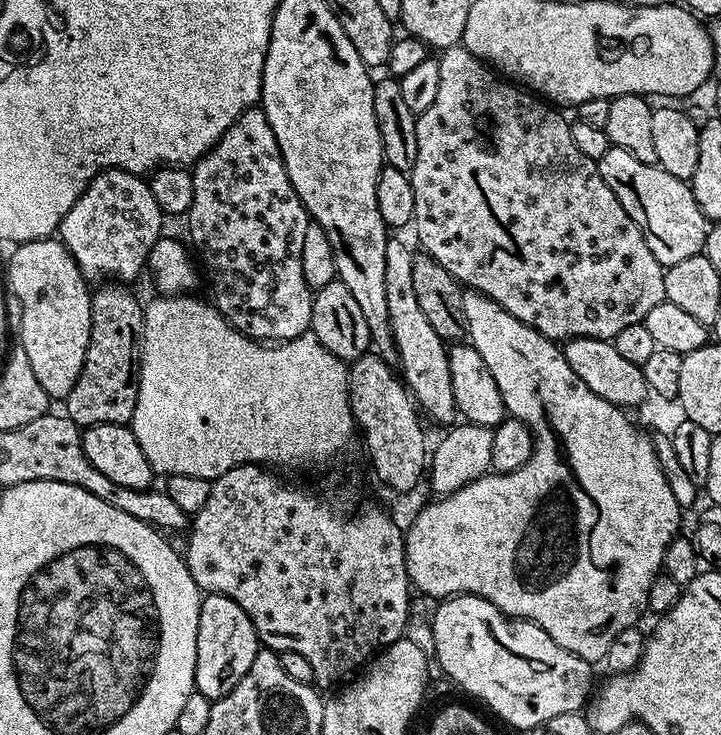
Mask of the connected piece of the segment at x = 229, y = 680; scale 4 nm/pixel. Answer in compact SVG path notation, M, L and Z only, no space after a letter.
M215 594L205 595L201 599L196 645L195 691L210 701L222 699L230 694L230 690L234 690L234 686L238 686L238 682L242 682L242 678L250 670L250 662L254 662L256 653L262 648L246 610L242 610L238 602Z

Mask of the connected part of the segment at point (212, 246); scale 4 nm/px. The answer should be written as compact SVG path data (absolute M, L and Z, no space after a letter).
M253 106L240 115L226 130L226 134L222 134L220 141L202 159L196 161L191 173L193 201L186 213L188 232L192 235L193 245L191 244L191 247L193 249L196 247L200 251L201 261L199 260L199 263L202 265L203 275L205 272L209 282L212 283L212 292L216 295L214 307L224 315L231 328L236 328L242 335L249 336L252 340L287 342L305 335L312 326L312 297L314 295L306 278L302 278L302 238L306 238L306 226L310 222L310 217L286 174L286 166L282 162L282 154L278 150L278 138L274 134L274 130L270 130L270 122L266 118L263 107Z

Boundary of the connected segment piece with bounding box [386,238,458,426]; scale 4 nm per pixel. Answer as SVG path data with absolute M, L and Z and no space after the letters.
M389 239L386 246L386 310L390 312L390 330L400 355L398 372L404 387L416 401L417 409L434 423L451 426L457 423L458 413L454 402L454 386L450 386L448 348L445 341L434 334L434 326L430 326L426 314L422 314L418 306L418 298L414 294L413 255L413 249L408 249L402 241Z

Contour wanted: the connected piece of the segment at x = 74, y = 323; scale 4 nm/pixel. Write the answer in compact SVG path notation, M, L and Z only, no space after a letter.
M59 239L26 240L15 245L12 257L8 260L8 284L20 303L20 336L18 342L26 350L26 358L30 358L30 366L34 375L42 385L42 390L53 401L63 401L74 390L74 382L78 382L78 374L82 370L82 362L86 358L86 346L90 342L90 306L92 292L89 281L84 279L78 270L72 255L61 244Z

